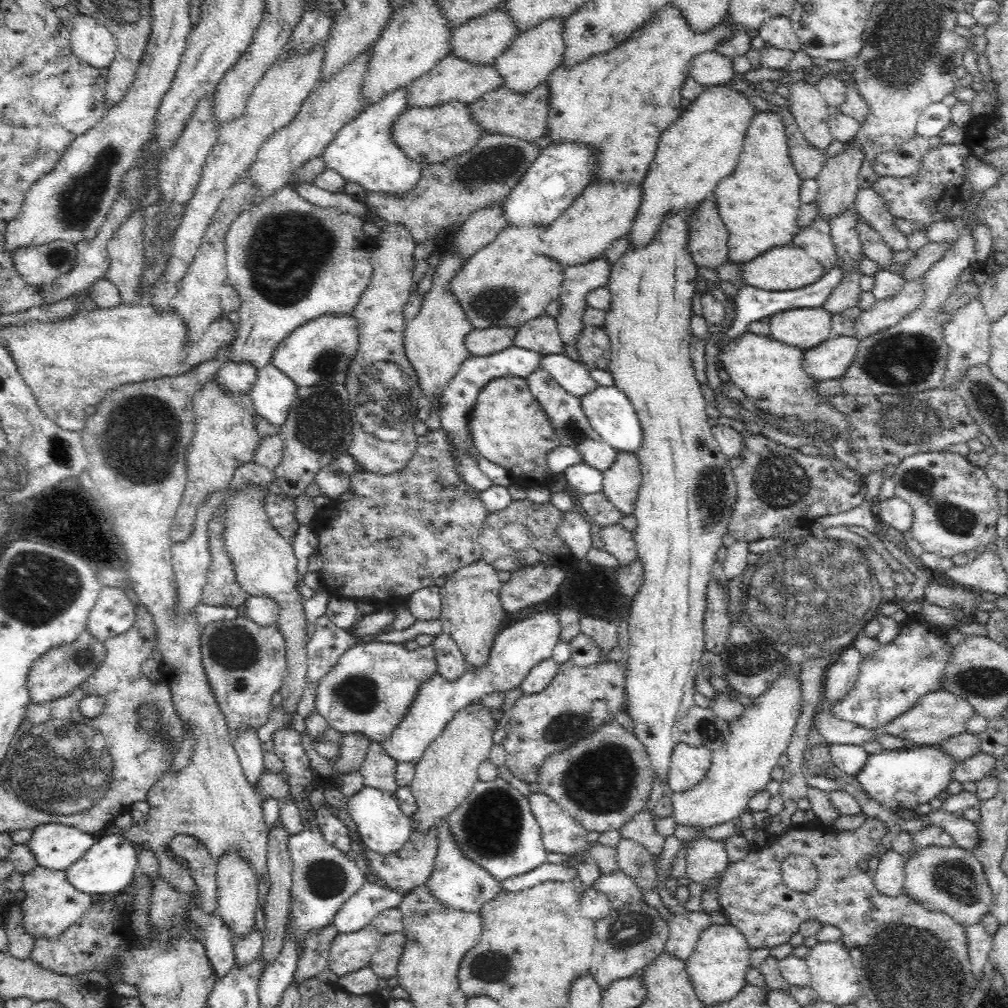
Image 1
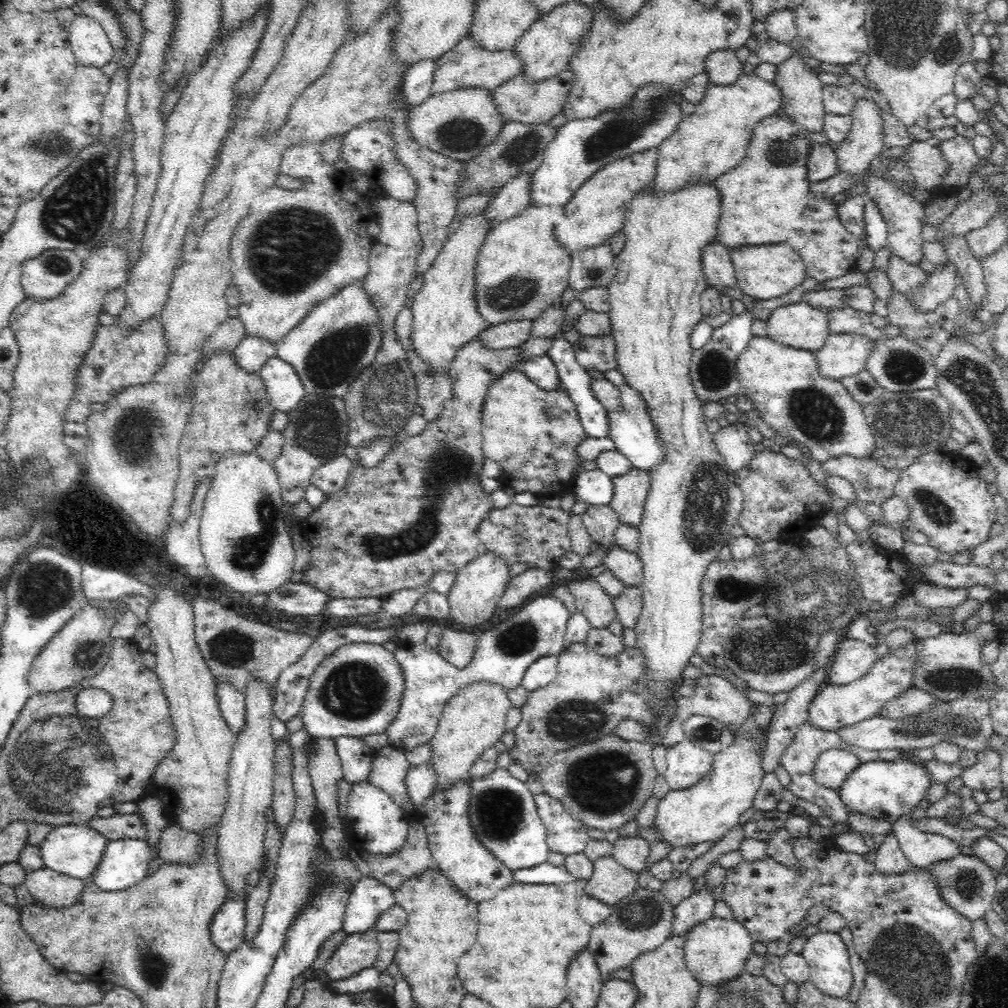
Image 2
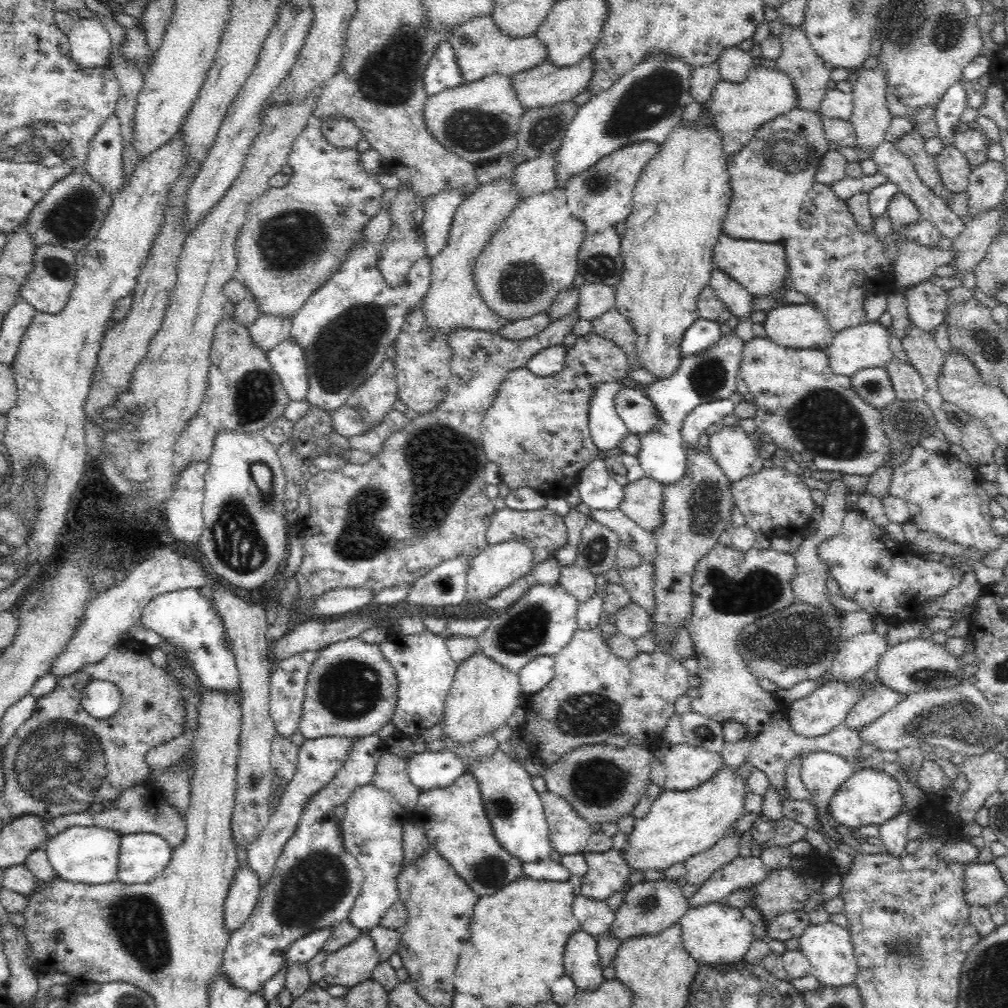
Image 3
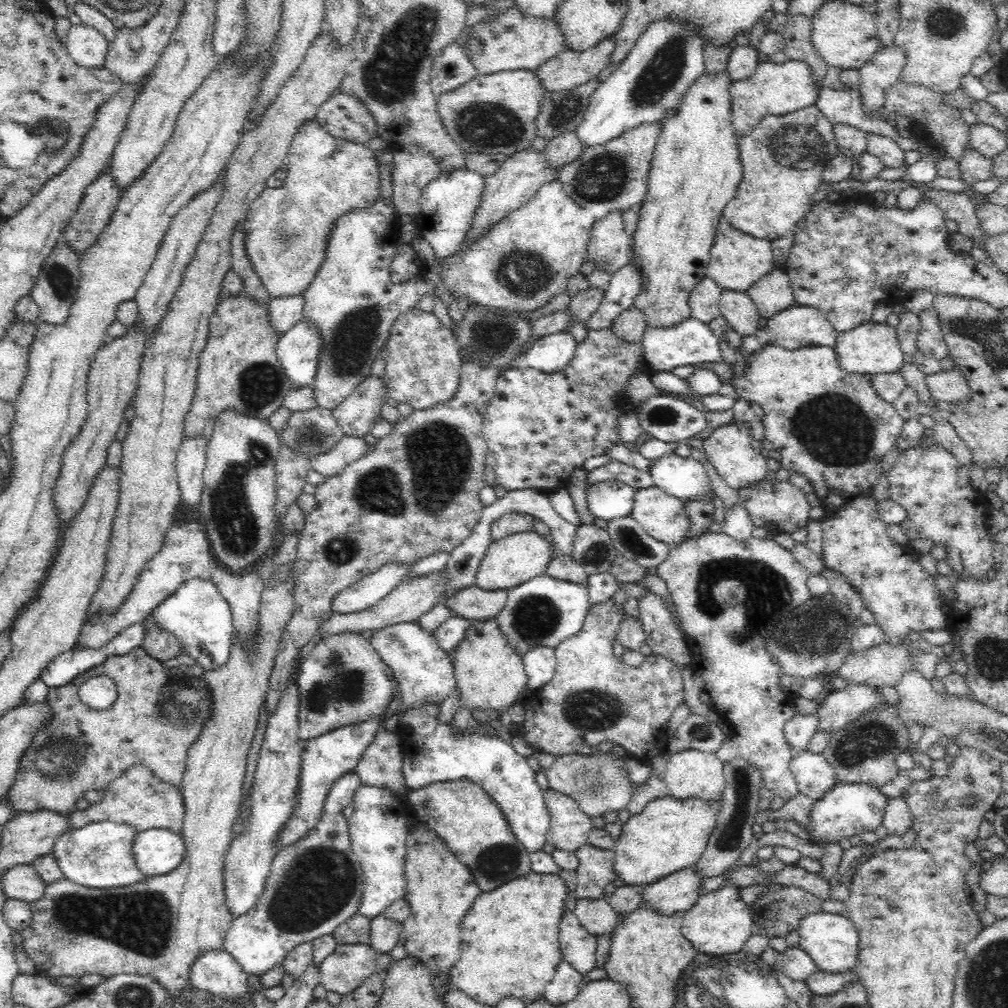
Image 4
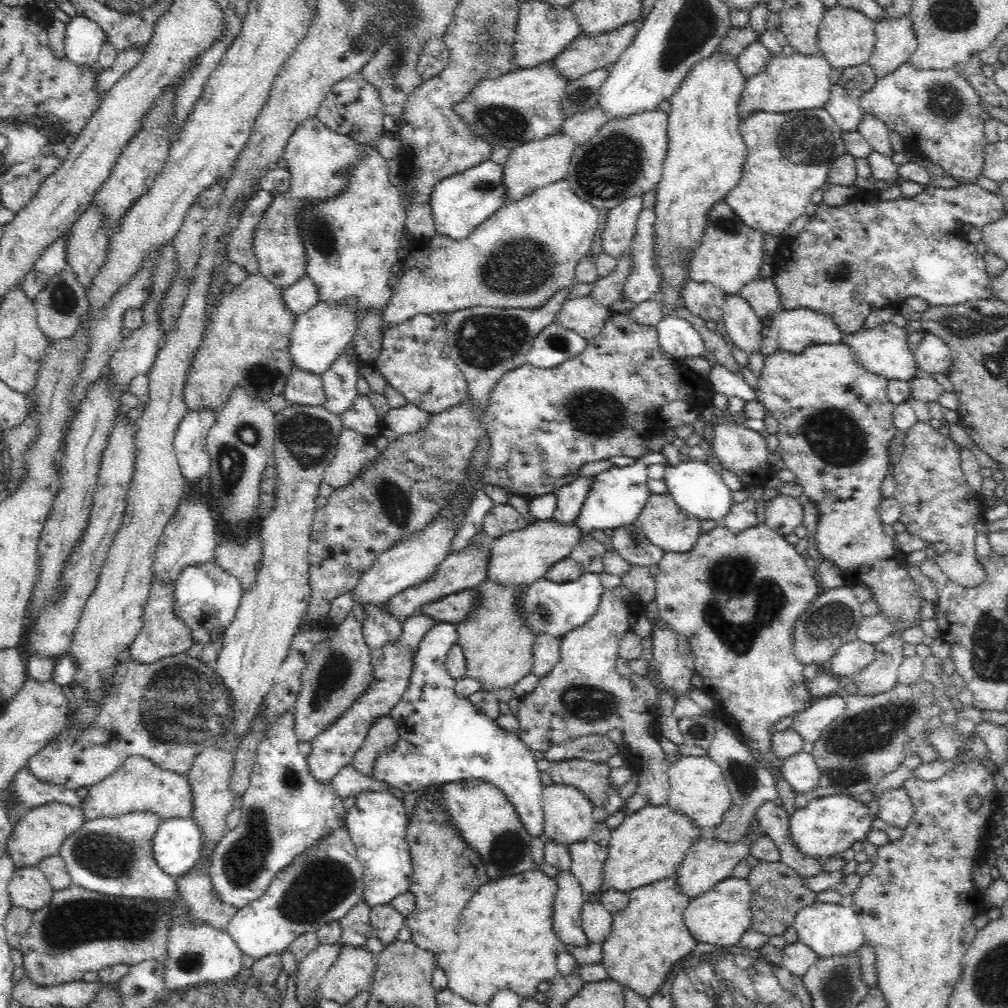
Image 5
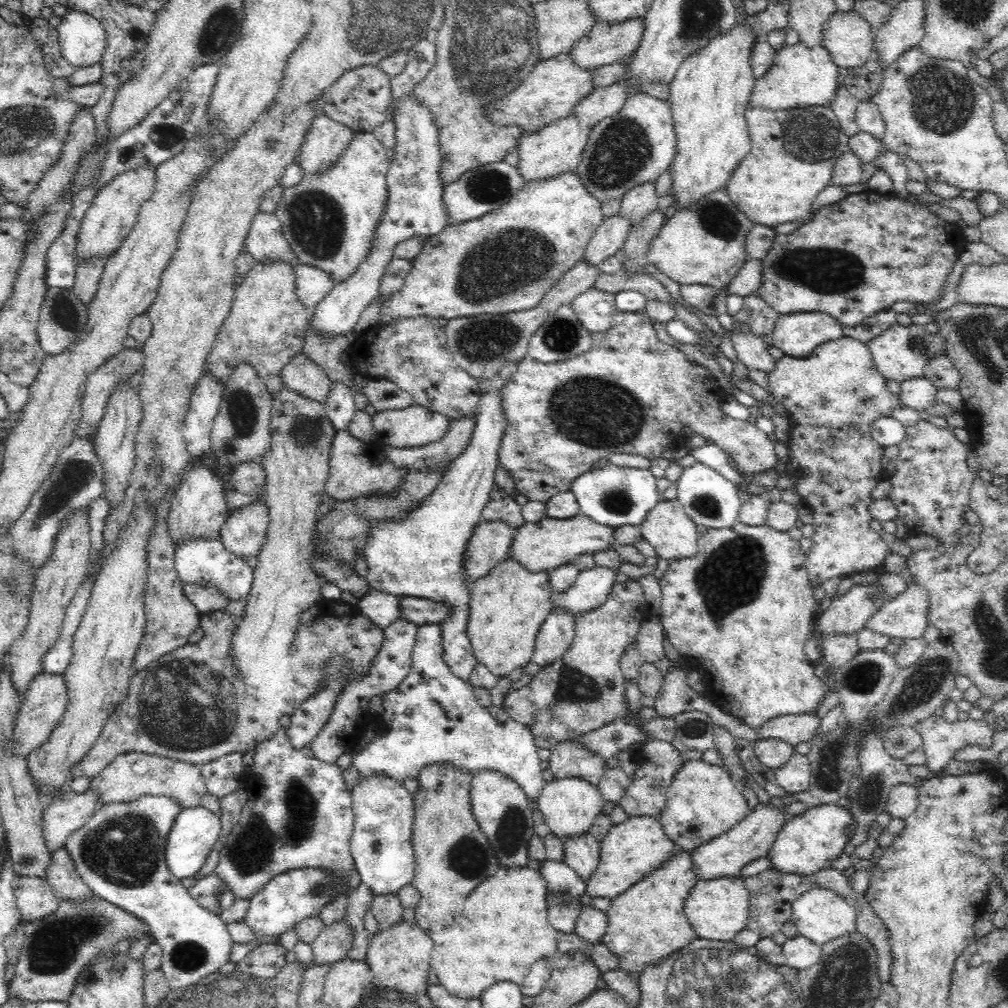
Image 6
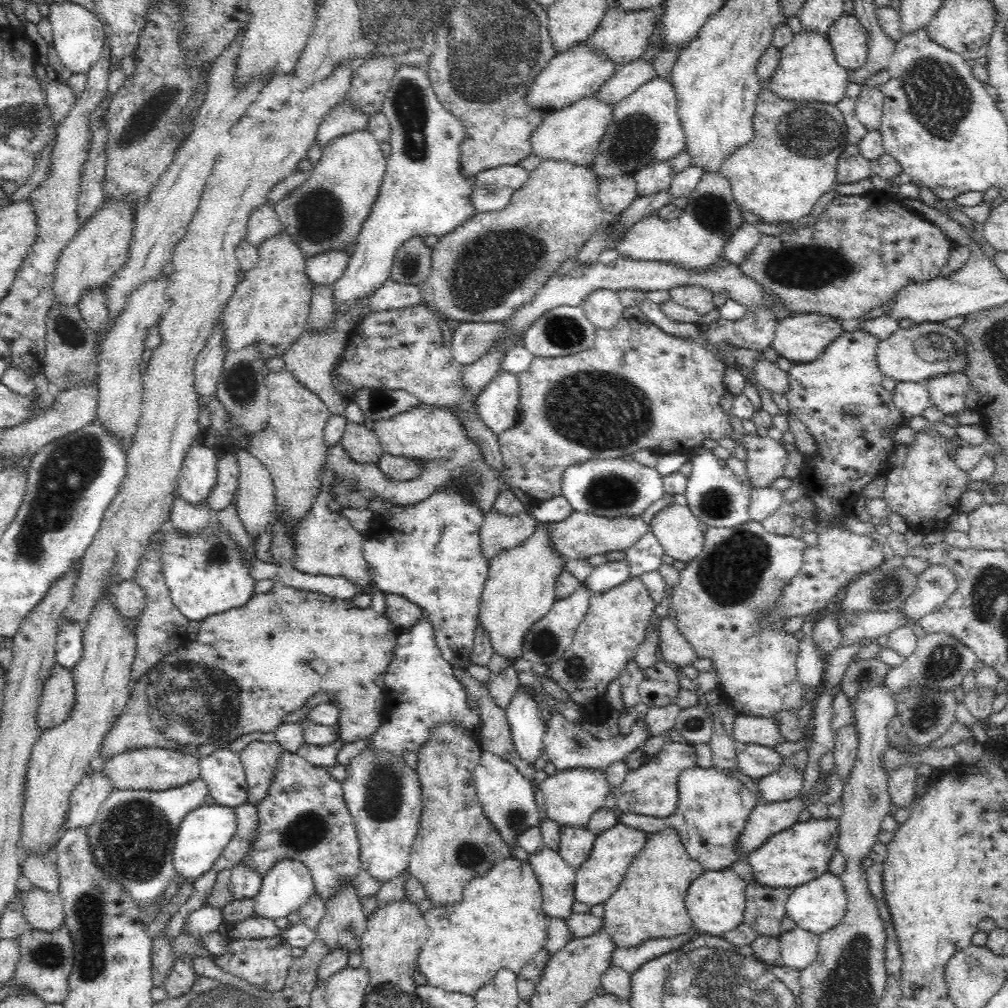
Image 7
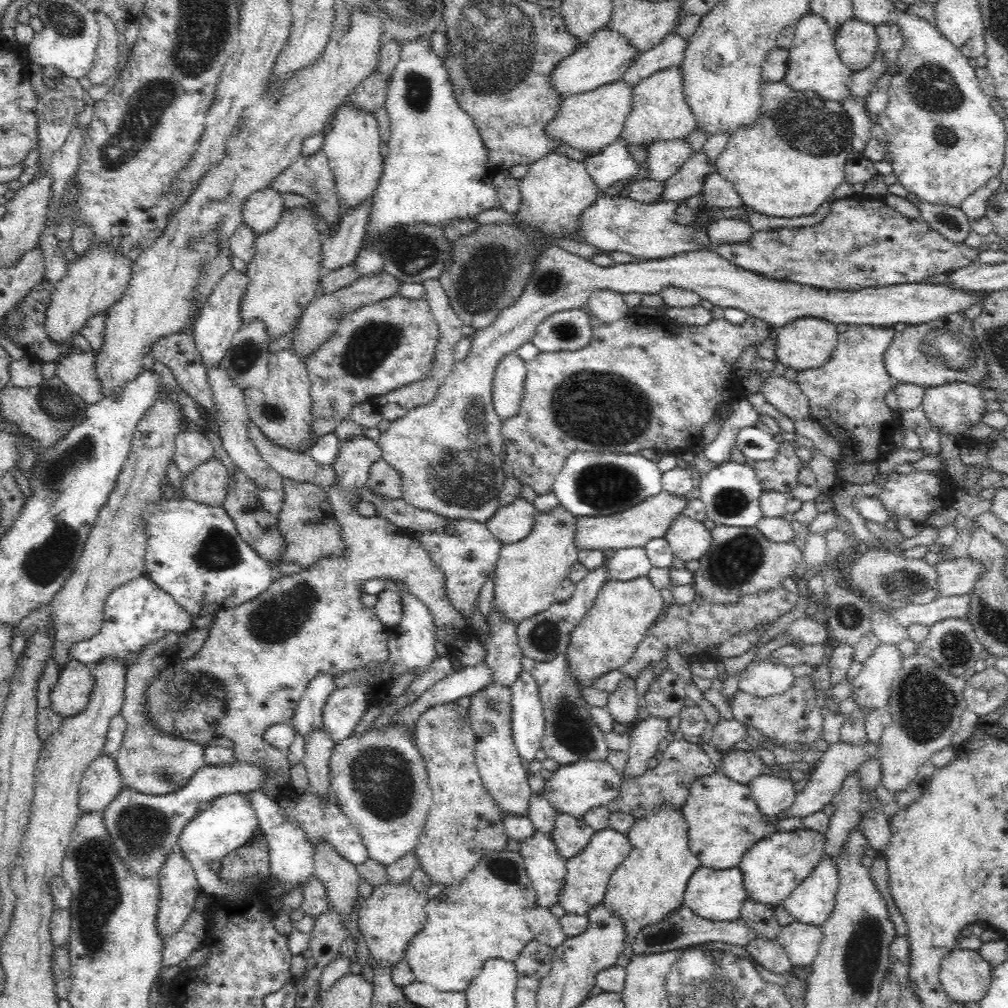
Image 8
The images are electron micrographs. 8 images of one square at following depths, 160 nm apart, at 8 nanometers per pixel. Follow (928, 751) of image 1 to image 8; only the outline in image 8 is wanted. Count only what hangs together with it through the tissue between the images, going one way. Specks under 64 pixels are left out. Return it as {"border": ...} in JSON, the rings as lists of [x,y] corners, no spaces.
{"border":[[[809,828],[776,830],[751,846],[739,864],[743,874],[746,898],[776,907],[800,883],[808,878],[813,868],[825,855],[824,832]]]}

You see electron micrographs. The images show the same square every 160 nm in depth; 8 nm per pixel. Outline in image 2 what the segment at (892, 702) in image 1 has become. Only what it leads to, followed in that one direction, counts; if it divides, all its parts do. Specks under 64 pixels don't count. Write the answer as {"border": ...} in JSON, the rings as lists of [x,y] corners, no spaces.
{"border":[[[913,641],[904,646],[900,646],[895,650],[890,650],[885,657],[877,658],[871,664],[871,667],[863,674],[863,676],[847,685],[824,684],[821,689],[814,695],[813,700],[808,707],[808,718],[806,722],[827,731],[836,731],[842,727],[854,725],[871,718],[880,717],[884,706],[892,700],[898,700],[902,693],[908,689],[914,688],[911,682],[913,681],[914,668],[916,662],[920,662],[920,651],[918,650],[917,642]]]}

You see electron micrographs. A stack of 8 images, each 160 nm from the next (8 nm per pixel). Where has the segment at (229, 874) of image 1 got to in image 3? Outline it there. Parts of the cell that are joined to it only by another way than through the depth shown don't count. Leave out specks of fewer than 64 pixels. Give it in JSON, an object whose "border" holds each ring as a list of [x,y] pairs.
{"border":[[[214,588],[214,603],[222,616],[223,624],[232,643],[235,663],[239,670],[241,686],[242,720],[238,754],[236,754],[236,788],[232,806],[231,826],[234,843],[247,852],[253,842],[263,833],[271,812],[268,809],[272,792],[273,777],[270,767],[271,742],[277,730],[270,715],[270,691],[272,665],[268,658],[269,648],[266,639],[268,624],[262,604],[250,604],[238,598],[228,588]]]}

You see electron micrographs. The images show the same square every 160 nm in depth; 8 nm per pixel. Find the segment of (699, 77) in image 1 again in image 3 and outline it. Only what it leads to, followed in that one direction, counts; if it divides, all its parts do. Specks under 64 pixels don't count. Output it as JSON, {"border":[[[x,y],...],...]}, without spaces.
{"border":[[[728,47],[716,58],[718,73],[722,81],[739,83],[746,78],[747,70],[756,65],[756,61],[738,47]]]}

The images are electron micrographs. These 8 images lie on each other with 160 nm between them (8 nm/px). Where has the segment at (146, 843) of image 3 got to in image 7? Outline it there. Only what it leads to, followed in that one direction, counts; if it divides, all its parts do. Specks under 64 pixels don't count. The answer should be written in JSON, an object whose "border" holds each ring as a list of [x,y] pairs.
{"border":[[[216,804],[202,805],[188,812],[182,818],[178,833],[176,833],[173,849],[175,875],[183,879],[197,879],[208,872],[235,832],[236,814],[232,807]]]}

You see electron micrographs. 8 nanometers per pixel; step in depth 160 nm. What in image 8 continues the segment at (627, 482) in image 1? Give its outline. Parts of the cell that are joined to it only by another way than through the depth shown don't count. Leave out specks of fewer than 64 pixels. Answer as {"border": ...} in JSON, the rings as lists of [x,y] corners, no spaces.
{"border":[[[682,513],[670,522],[663,537],[668,541],[673,556],[680,558],[684,563],[698,560],[704,552],[707,552],[712,542],[710,531],[703,523]]]}

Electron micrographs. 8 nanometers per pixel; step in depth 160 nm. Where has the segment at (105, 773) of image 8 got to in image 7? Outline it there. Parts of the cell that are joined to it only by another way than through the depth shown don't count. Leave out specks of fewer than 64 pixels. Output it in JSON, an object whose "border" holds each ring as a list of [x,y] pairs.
{"border":[[[86,773],[70,793],[62,832],[90,826],[96,818],[98,809],[113,789],[112,782],[104,773]]]}

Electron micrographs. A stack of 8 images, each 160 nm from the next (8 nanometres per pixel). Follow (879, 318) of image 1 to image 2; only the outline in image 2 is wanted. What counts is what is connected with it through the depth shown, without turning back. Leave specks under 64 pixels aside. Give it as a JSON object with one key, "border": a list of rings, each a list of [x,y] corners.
{"border":[[[954,263],[940,264],[935,271],[928,273],[926,280],[916,289],[904,294],[906,303],[918,312],[932,312],[940,303],[946,302],[954,294],[957,285]]]}

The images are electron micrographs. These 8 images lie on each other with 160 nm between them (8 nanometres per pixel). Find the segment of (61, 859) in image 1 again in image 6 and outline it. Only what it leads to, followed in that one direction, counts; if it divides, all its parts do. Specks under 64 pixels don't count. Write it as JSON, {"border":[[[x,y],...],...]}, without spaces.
{"border":[[[144,795],[128,803],[106,803],[83,827],[70,834],[63,846],[69,852],[80,879],[90,887],[92,894],[133,914],[151,930],[152,938],[163,952],[160,969],[171,991],[184,989],[197,984],[200,979],[220,973],[220,968],[231,962],[229,955],[236,943],[228,932],[227,924],[217,914],[200,906],[189,889],[166,866],[166,838],[180,811],[178,801],[166,795]]]}

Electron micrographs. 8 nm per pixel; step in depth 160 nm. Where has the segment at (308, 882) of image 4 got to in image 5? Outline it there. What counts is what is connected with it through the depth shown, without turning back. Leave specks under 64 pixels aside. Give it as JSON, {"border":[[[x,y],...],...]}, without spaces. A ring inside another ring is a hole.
{"border":[[[351,764],[340,769],[330,784],[336,792],[336,797],[344,798],[357,796],[362,791],[388,790],[398,801],[404,800],[405,792],[399,788],[394,788],[385,782],[380,782],[372,777],[366,776]],[[345,822],[316,843],[279,870],[268,890],[248,906],[237,909],[228,922],[226,932],[242,954],[255,960],[271,954],[281,955],[297,936],[338,921],[363,900],[363,866]]]}

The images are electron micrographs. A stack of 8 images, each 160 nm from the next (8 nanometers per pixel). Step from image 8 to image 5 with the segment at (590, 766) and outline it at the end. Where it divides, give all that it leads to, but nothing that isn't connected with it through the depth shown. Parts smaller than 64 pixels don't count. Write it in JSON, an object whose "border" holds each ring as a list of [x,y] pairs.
{"border":[[[550,785],[543,788],[543,833],[556,843],[582,842],[591,836],[593,824],[592,803],[580,789],[572,785]]]}

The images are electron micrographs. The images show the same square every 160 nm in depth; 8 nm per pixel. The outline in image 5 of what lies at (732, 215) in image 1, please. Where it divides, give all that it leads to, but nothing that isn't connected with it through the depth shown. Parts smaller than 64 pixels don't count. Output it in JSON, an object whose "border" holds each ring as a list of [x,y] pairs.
{"border":[[[816,108],[780,114],[757,112],[741,122],[739,132],[747,146],[747,158],[739,184],[728,191],[724,200],[746,226],[769,236],[784,236],[785,229],[805,213],[804,206],[811,201],[812,192],[827,183],[832,164],[846,153],[843,131],[826,109]]]}

